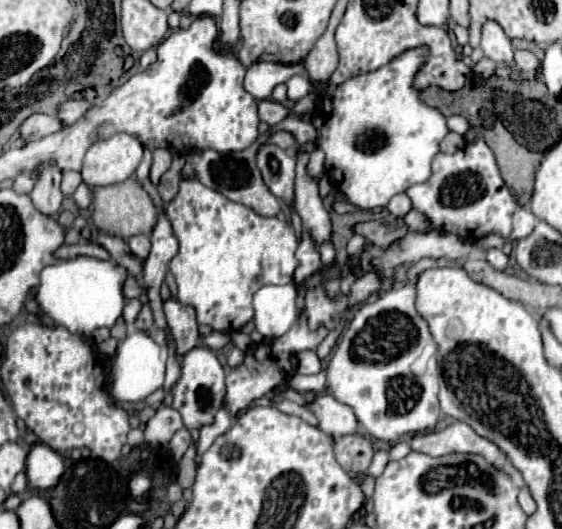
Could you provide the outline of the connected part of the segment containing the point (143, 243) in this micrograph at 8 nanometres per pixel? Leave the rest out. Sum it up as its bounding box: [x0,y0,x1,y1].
[128,235,150,261]

